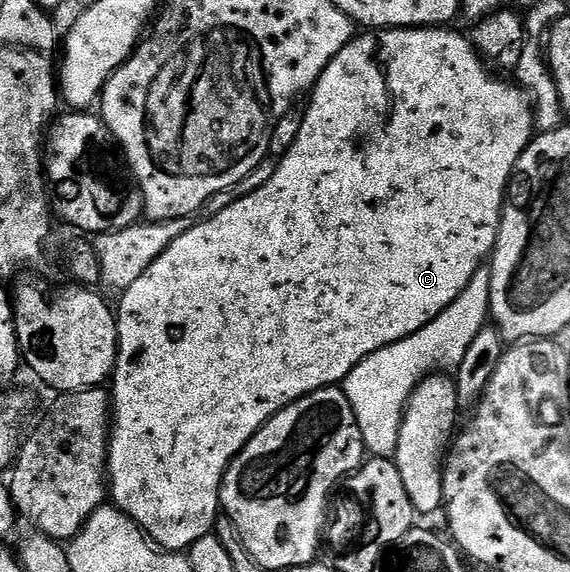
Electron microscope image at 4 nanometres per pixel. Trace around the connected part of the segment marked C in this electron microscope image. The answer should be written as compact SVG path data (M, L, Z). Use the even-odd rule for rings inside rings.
M435 26L433 28L380 28L366 30L361 34L355 35L354 39L348 42L348 46L344 46L344 50L340 50L340 54L336 54L336 58L332 58L328 62L328 66L314 83L313 89L308 96L310 105L305 106L302 113L300 132L296 135L296 140L291 148L275 163L272 178L268 178L268 182L264 186L252 190L252 194L234 199L232 206L227 206L225 210L220 210L220 214L216 214L207 220L195 222L192 230L180 234L180 238L176 238L176 242L172 242L172 246L168 246L168 250L164 250L164 254L160 254L160 258L156 258L156 262L152 262L152 266L148 266L148 270L144 270L144 274L140 274L140 278L136 278L136 282L132 282L132 286L128 286L128 290L122 293L117 301L118 357L114 363L114 371L112 373L112 385L114 384L114 388L112 387L112 427L108 433L108 455L106 457L108 496L112 501L113 507L120 509L128 518L135 520L157 547L167 552L181 553L183 550L189 549L190 545L200 538L211 535L220 519L222 479L226 473L226 467L234 461L235 454L282 408L286 408L292 402L296 402L321 388L341 385L342 381L346 379L346 375L365 356L380 350L384 346L400 342L404 338L416 334L416 330L428 326L428 322L432 322L432 318L436 318L449 304L456 302L456 298L464 290L464 286L468 286L468 282L472 282L472 274L476 274L476 270L483 267L484 261L491 255L501 226L503 205L507 202L507 188L510 184L510 176L517 166L517 159L520 158L522 151L530 145L530 141L536 132L534 110L531 97L517 83L492 74L491 69L487 67L482 57L478 55L478 51L475 50L469 35L461 36L458 32L449 32L450 30L446 26Z

